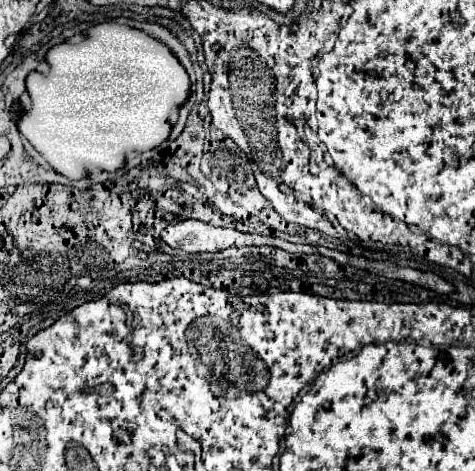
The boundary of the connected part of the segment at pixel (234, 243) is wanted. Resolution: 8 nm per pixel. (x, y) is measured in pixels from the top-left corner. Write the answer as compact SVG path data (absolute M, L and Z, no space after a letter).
M184 219L170 223L162 231L162 241L172 249L182 249L186 253L216 253L228 247L246 247L250 233L240 233L236 229L214 227L196 219Z

